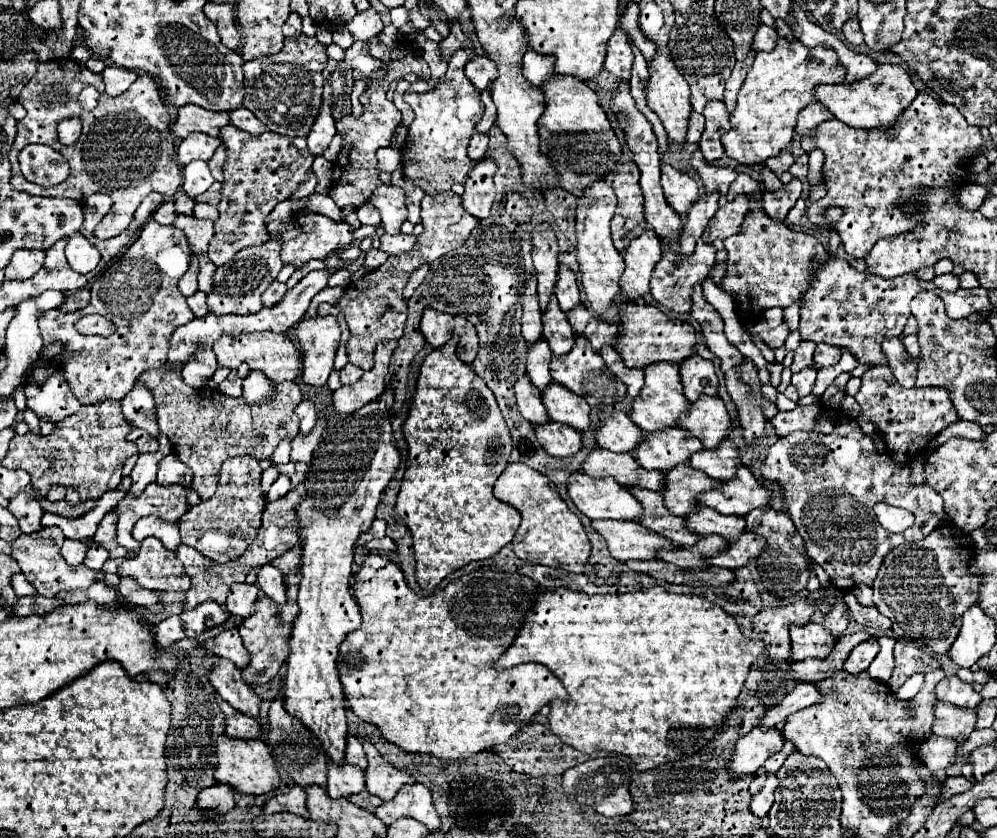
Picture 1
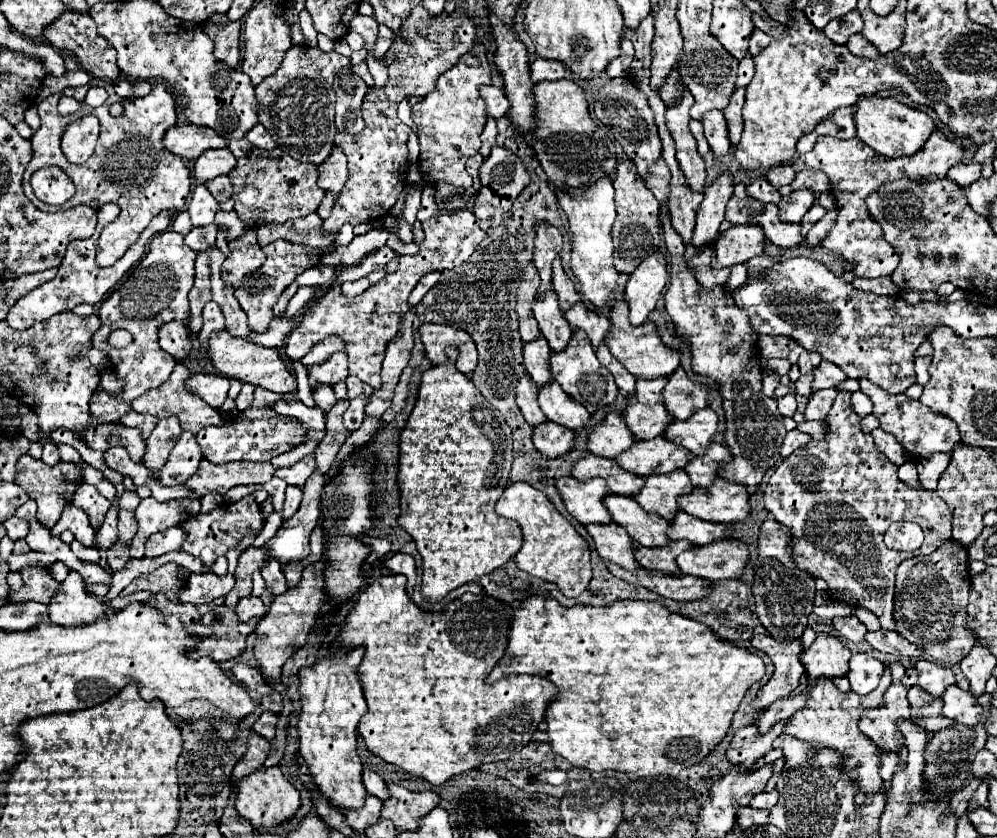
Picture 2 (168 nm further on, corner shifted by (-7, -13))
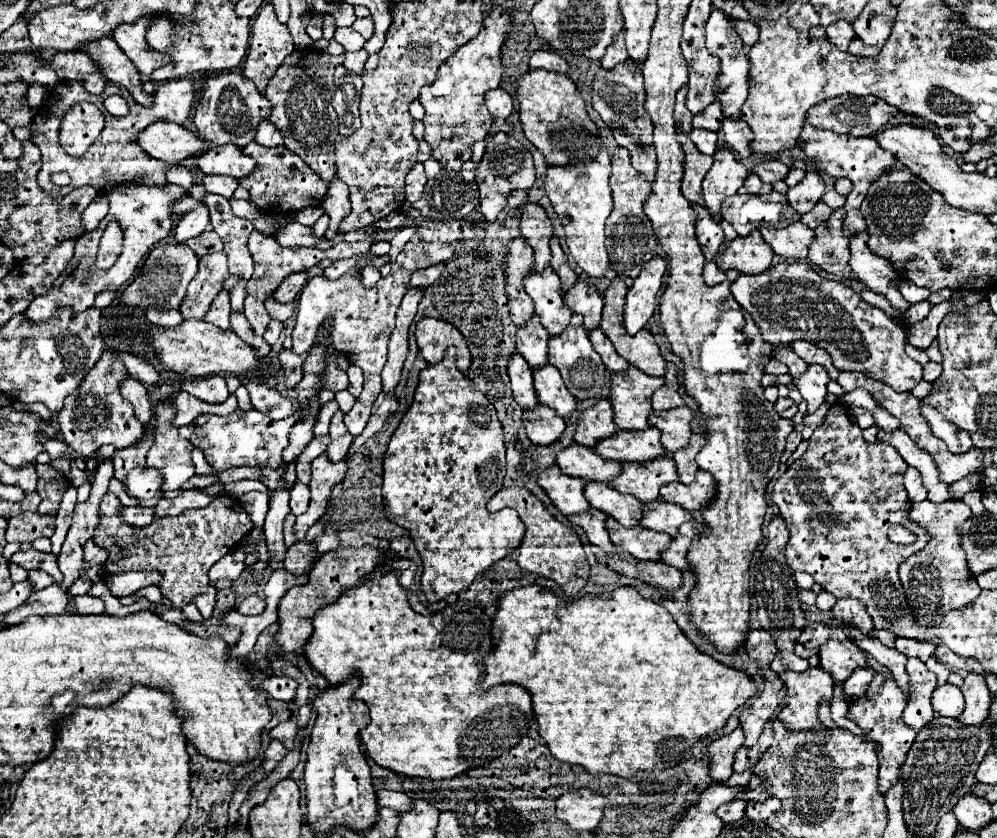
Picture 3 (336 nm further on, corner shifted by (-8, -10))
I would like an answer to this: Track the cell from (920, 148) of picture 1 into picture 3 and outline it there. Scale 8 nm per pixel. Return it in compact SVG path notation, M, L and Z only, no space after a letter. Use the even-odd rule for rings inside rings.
M807 122L803 124L803 130L801 130L797 142L799 142L801 150L805 152L805 156L813 160L817 172L827 172L833 178L849 178L853 182L853 190L847 194L847 202L845 202L845 210L847 210L845 228L849 230L849 234L865 232L867 226L865 226L859 206L861 206L871 182L877 176L881 176L883 172L887 172L887 168L897 162L891 156L891 152L883 150L875 138L855 138L851 134L835 134L835 132L827 132L827 130L817 130Z

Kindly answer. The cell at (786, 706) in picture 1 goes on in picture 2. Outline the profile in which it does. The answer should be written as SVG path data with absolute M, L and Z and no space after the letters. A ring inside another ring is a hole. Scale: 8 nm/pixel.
M782 719L782 721L774 723L766 733L760 733L756 723L738 729L730 743L730 749L726 753L728 761L742 763L744 767L752 767L762 755L766 755L772 749L774 739L784 733L786 723L788 723L788 719Z

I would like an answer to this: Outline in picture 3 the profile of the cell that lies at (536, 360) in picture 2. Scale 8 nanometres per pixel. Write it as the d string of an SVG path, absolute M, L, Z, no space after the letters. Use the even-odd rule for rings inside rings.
M533 314L531 320L517 330L517 350L523 354L531 368L547 364L547 340L549 332L541 326L537 314Z

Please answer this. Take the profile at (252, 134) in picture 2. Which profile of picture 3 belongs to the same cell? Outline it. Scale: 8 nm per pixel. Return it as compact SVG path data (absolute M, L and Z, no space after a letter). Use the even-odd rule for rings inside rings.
M263 120L263 124L259 124L259 128L257 128L255 142L261 144L261 146L267 146L267 148L273 148L273 146L283 144L283 136L269 120Z

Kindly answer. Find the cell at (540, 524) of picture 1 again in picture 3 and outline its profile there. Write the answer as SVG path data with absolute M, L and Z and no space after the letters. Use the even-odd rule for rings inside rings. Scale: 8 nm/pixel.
M517 486L501 488L487 502L489 512L499 512L503 508L515 508L519 512L519 518L523 520L523 524L527 528L525 538L519 546L517 564L527 572L555 580L567 596L575 596L585 586L587 576L589 576L589 564L587 564L587 558L583 552L583 544L581 544L579 536L575 534L575 530L571 526L555 520L547 512L547 508L527 488L517 488Z

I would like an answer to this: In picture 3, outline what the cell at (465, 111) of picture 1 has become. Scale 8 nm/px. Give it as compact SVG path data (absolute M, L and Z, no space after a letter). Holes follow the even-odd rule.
M493 8L483 20L477 38L447 58L439 66L435 82L421 90L419 102L425 108L425 142L433 148L433 156L443 164L445 170L459 172L461 164L471 158L471 144L483 140L493 126L493 116L485 106L485 92L499 88L503 72L501 48L511 32L511 24L513 16L505 8Z

